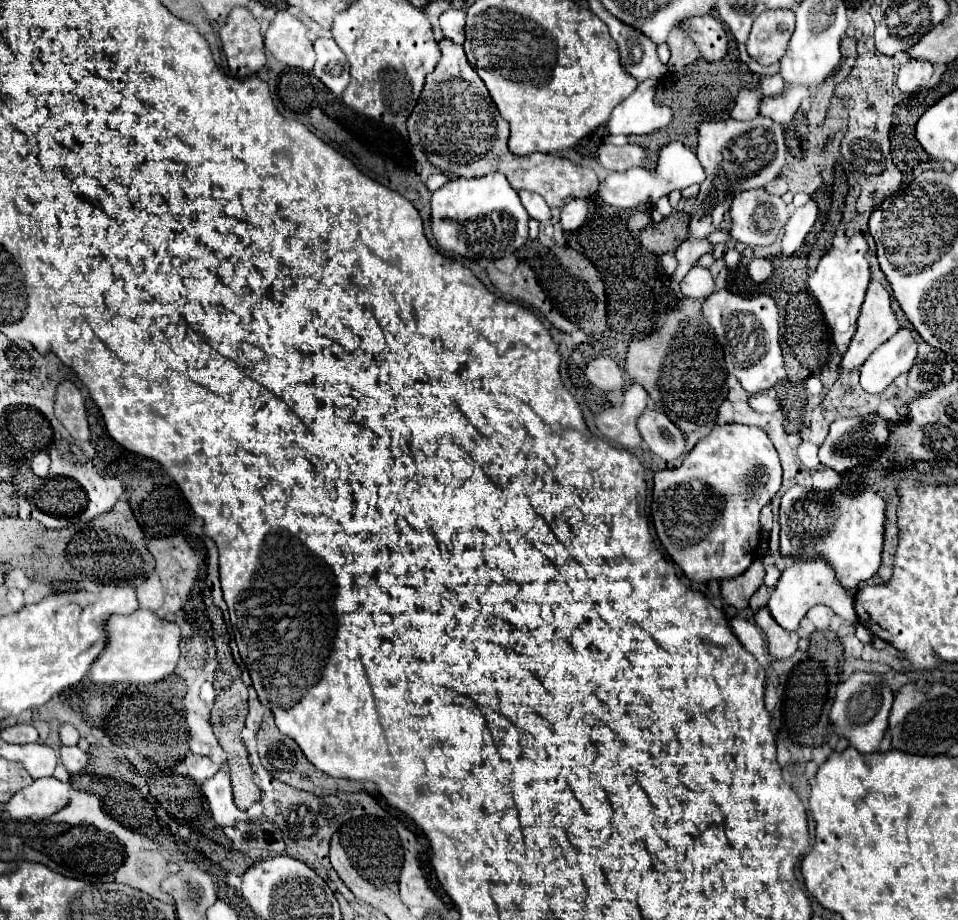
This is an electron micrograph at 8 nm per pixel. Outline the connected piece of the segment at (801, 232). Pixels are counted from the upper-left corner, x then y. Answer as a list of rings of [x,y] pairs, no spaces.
[[[808,202],[790,216],[790,220],[784,226],[782,256],[790,256],[800,248],[806,234],[810,232],[810,228],[816,222],[816,214],[818,214],[818,206],[814,202]]]

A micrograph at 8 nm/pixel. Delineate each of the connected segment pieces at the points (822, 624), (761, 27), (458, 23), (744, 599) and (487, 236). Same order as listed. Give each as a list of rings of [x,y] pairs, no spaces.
[[[818,604],[818,606],[810,608],[806,616],[814,622],[814,626],[816,626],[818,630],[826,630],[826,628],[830,626],[830,618],[834,616],[834,612],[832,612],[832,608],[828,608],[828,606],[824,606],[824,604]]]
[[[764,10],[752,24],[752,32],[746,40],[746,50],[752,60],[762,66],[776,64],[790,42],[794,32],[794,12],[780,10]]]
[[[450,8],[440,16],[440,28],[442,28],[444,36],[450,38],[454,44],[464,42],[464,22],[466,22],[464,10]]]
[[[762,554],[756,556],[756,560],[750,564],[748,572],[744,572],[744,576],[736,576],[736,580],[722,580],[720,582],[720,590],[722,590],[722,598],[738,608],[744,610],[748,608],[748,600],[750,596],[758,590],[758,586],[764,580],[764,564],[762,564]]]
[[[490,172],[480,178],[456,178],[432,192],[430,228],[438,246],[456,258],[498,260],[514,254],[528,242],[528,212],[518,192],[508,184],[502,172]]]

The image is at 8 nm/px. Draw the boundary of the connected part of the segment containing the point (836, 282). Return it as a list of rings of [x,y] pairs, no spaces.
[[[852,236],[846,250],[828,250],[814,274],[808,278],[808,290],[816,298],[824,322],[832,332],[834,354],[844,354],[852,336],[856,332],[856,320],[860,316],[860,304],[864,302],[864,294],[870,282],[870,264],[868,264],[868,242],[862,236]]]

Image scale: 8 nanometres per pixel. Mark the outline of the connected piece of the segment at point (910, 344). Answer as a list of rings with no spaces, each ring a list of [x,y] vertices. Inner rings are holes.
[[[900,328],[890,340],[880,344],[860,366],[860,386],[870,394],[880,394],[892,380],[906,374],[916,358],[916,336],[908,328]]]

